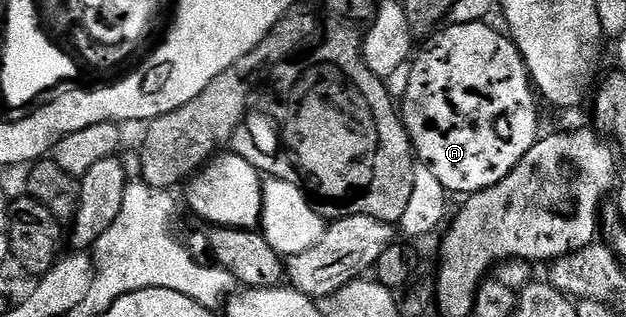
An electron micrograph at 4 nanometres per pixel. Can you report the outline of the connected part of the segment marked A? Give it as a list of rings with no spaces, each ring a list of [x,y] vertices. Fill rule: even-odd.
[[[488,21],[477,23],[446,25],[444,28],[438,29],[424,43],[425,51],[421,55],[416,55],[415,61],[412,63],[413,72],[409,76],[409,83],[405,86],[405,103],[400,103],[399,113],[401,121],[405,124],[405,130],[409,134],[409,139],[413,141],[413,149],[416,157],[422,163],[425,163],[433,170],[435,176],[439,178],[446,190],[460,196],[468,196],[477,194],[481,190],[488,190],[490,186],[497,186],[505,177],[517,167],[523,160],[523,156],[527,156],[530,148],[536,144],[539,131],[537,131],[537,102],[538,95],[535,93],[535,87],[530,77],[528,66],[525,63],[524,56],[521,55],[520,48],[508,33],[500,34],[495,27],[489,26]]]

